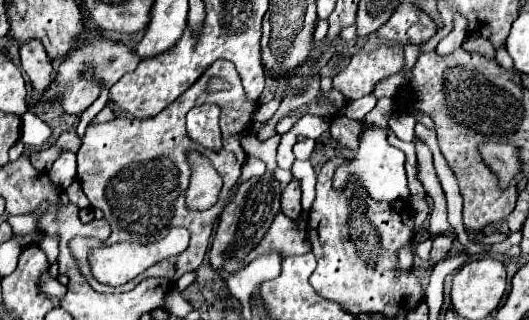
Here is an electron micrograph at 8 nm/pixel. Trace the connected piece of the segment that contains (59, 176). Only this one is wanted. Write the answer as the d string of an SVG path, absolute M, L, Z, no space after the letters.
M62 152L62 156L50 168L50 176L52 176L54 184L68 188L76 178L76 154Z

